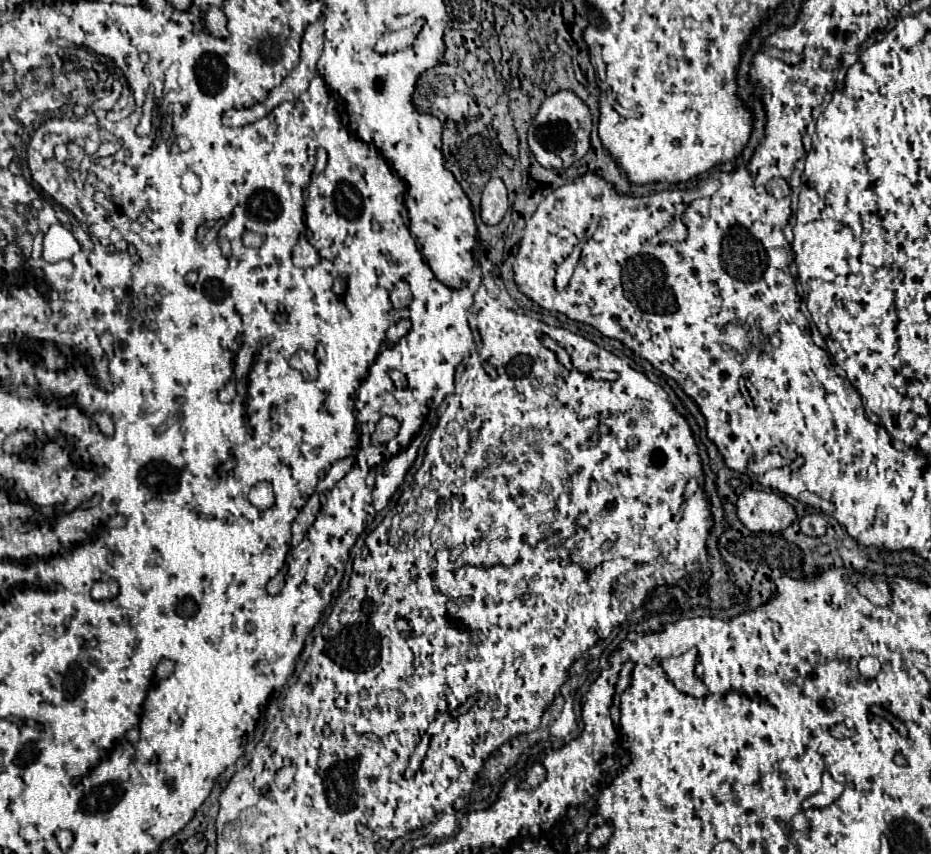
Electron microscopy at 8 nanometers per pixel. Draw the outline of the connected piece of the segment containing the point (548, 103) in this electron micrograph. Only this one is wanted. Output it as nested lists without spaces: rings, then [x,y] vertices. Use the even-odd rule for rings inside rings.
[[[558,91],[542,103],[538,115],[534,117],[528,131],[528,145],[540,165],[552,169],[570,167],[574,161],[580,161],[588,153],[590,131],[592,131],[592,115],[588,105],[572,91]]]

